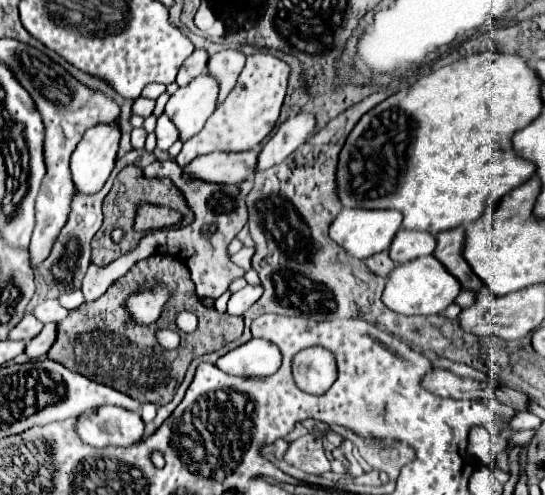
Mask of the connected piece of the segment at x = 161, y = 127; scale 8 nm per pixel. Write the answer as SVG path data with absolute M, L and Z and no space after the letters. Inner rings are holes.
M162 114L158 118L158 124L156 124L156 138L158 138L158 148L160 150L168 150L176 140L178 140L180 132L178 128L170 122L170 118L166 114Z

